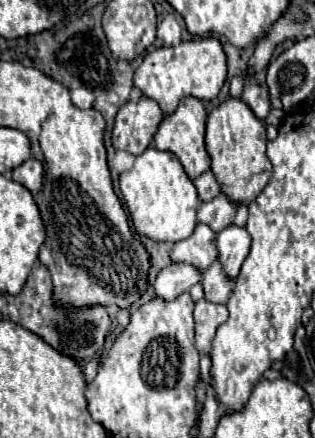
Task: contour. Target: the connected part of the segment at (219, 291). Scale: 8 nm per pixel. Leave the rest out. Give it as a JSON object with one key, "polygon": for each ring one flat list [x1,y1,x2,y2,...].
{"polygon":[[215,261,205,273,203,273,203,289,205,289,205,299,213,303,227,303,231,289,235,287,233,279,227,279,223,273,223,265]]}

